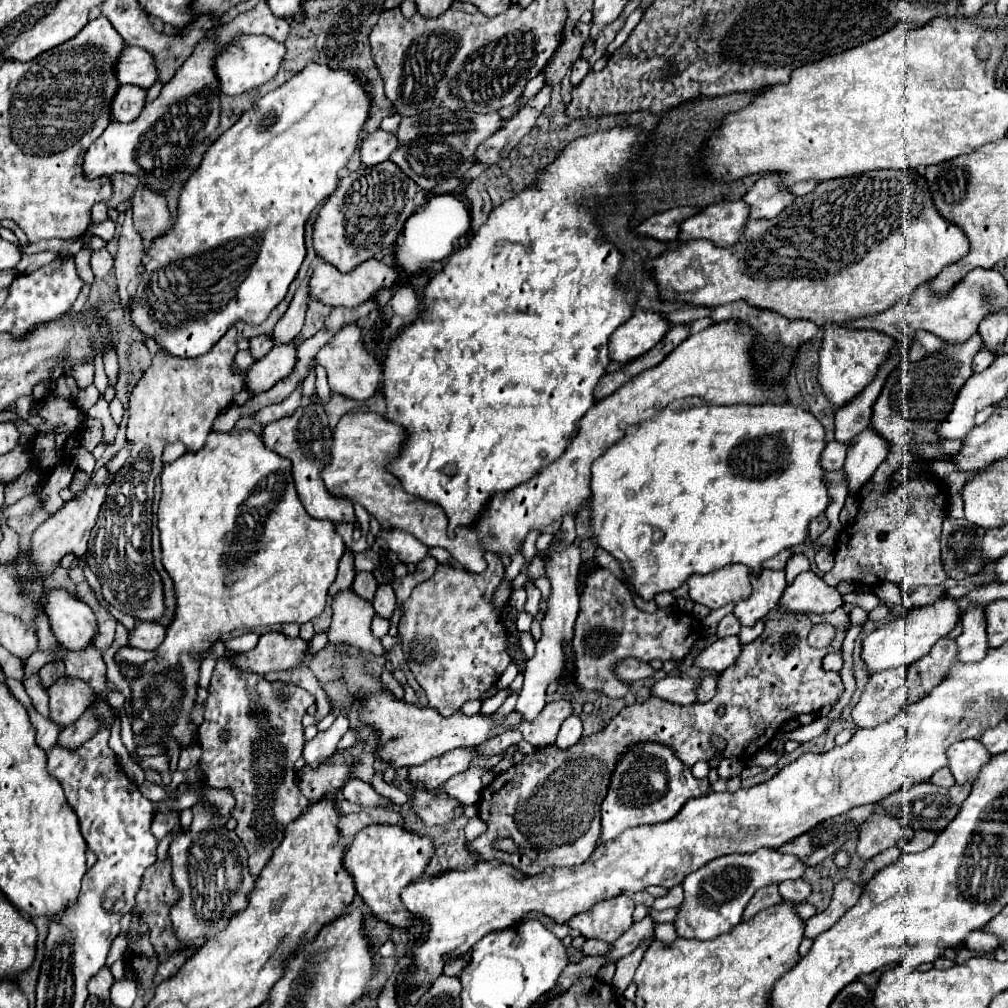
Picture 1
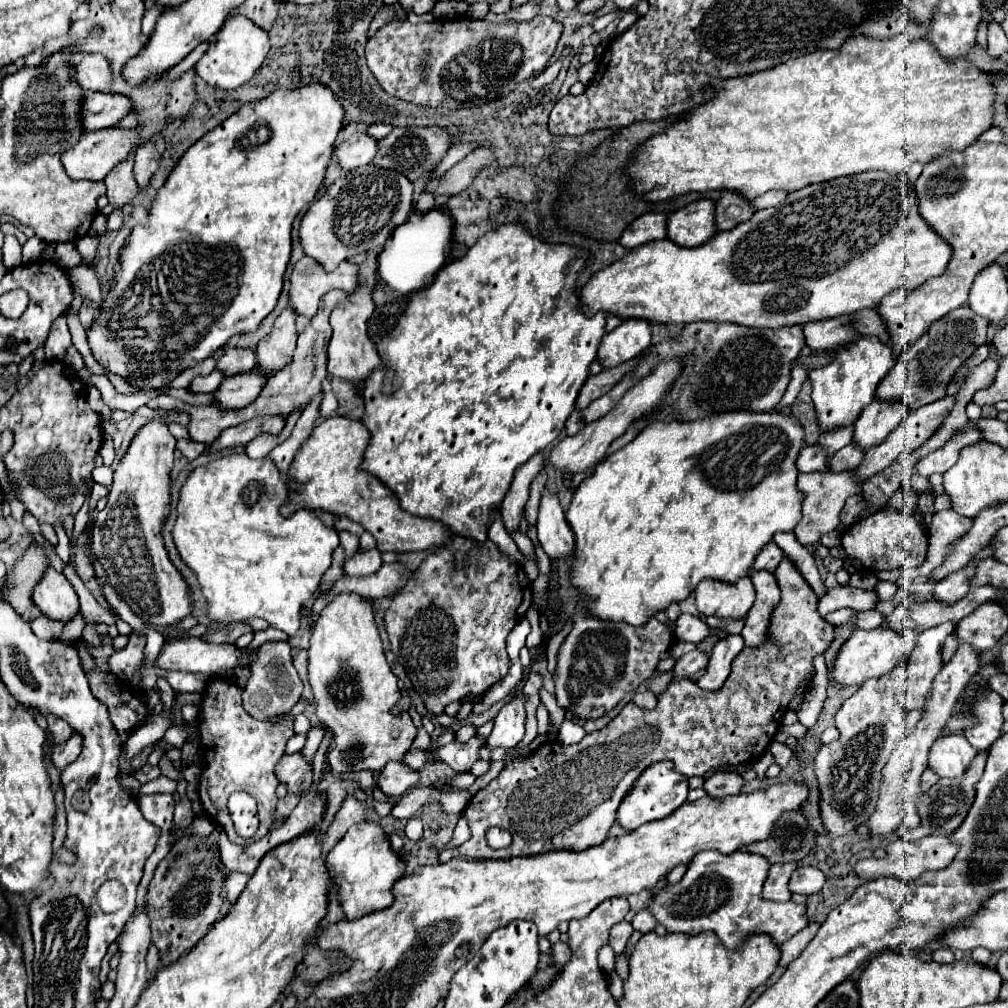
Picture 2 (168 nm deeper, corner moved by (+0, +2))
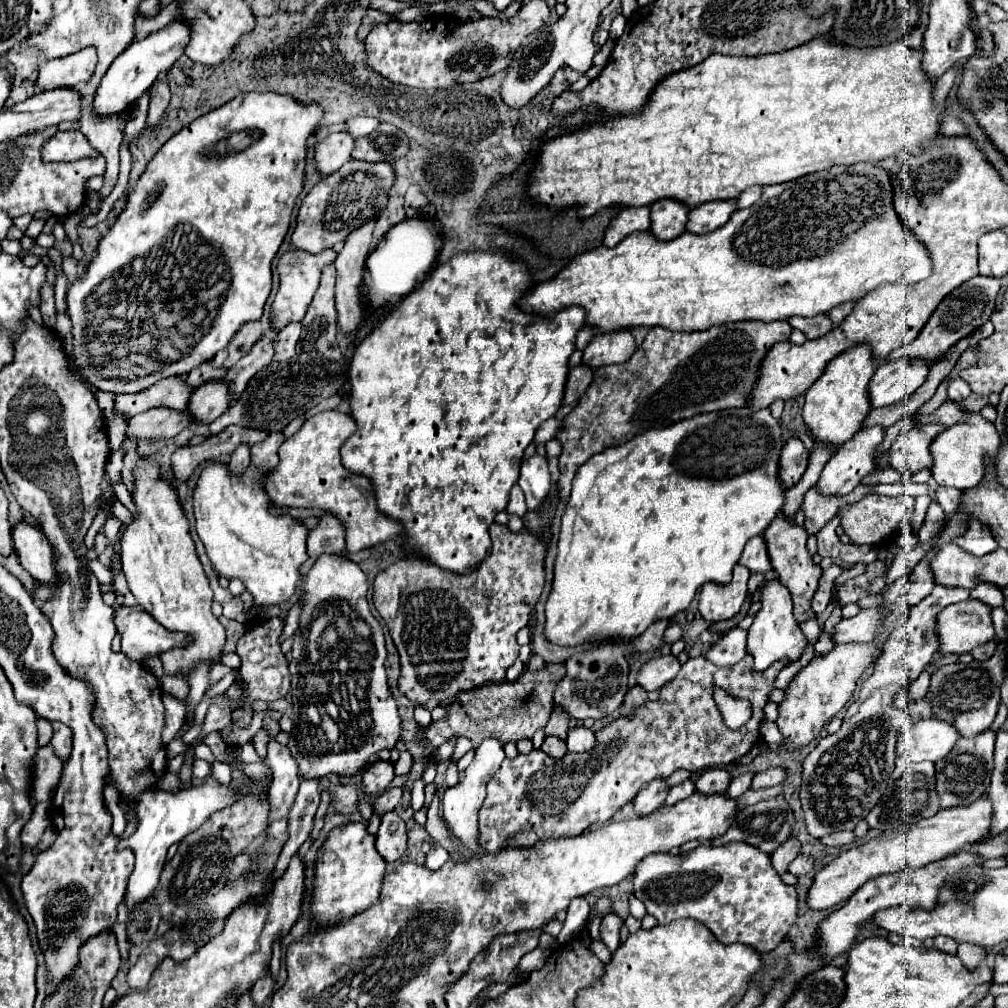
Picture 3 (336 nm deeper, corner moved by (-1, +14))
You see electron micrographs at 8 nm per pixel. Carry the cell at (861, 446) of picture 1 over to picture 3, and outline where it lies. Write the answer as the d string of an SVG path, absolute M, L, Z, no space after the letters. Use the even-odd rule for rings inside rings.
M900 359L894 363L880 363L868 385L872 409L888 407L910 397L926 381L928 371L924 361Z

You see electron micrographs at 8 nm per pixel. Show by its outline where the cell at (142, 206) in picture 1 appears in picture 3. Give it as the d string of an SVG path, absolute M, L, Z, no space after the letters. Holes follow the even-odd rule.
M156 81L150 87L150 111L148 111L148 119L146 125L148 127L156 127L168 107L170 101L170 91L168 91L168 83L166 81Z

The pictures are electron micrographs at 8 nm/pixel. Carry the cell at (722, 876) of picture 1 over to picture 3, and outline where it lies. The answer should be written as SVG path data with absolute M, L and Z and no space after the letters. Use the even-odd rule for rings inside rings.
M702 843L690 853L656 853L654 857L646 857L634 873L634 895L646 905L646 911L658 919L658 925L690 917L704 923L724 945L744 943L752 945L758 953L768 953L782 943L798 919L796 888L782 883L770 865L770 857L748 843L726 843L720 847Z

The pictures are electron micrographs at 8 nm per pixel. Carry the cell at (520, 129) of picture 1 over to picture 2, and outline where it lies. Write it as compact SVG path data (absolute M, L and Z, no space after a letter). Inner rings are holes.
M483 147L479 151L473 151L463 161L453 165L447 173L443 173L437 179L431 179L425 185L425 191L433 193L435 197L439 197L439 195L457 195L457 193L461 193L463 189L467 189L471 185L477 171L485 163L489 163L491 159L493 159L493 151L487 149L487 147Z

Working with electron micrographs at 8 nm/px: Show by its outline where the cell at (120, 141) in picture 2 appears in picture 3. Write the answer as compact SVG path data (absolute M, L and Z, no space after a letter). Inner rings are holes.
M58 131L42 149L44 161L80 161L88 157L98 157L100 153L86 141L80 131Z

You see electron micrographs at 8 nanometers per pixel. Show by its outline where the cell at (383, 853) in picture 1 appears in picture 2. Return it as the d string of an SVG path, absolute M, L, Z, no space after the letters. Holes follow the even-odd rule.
M371 821L353 825L345 833L345 837L329 851L325 863L327 863L329 877L337 885L339 903L347 921L359 919L363 915L389 907L393 903L391 887L405 871L405 863L391 849L389 839L385 837L383 829Z

